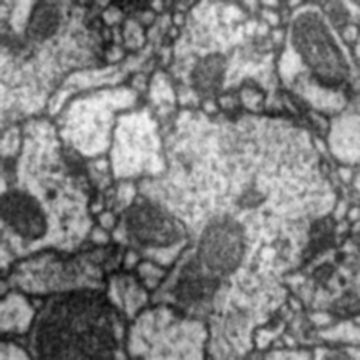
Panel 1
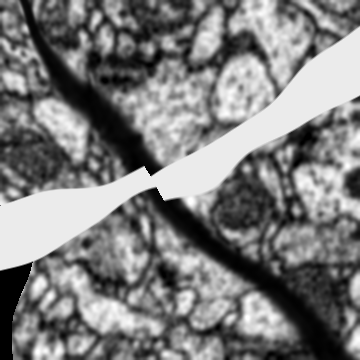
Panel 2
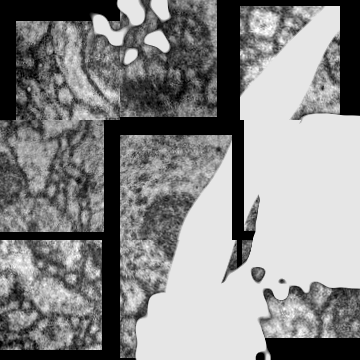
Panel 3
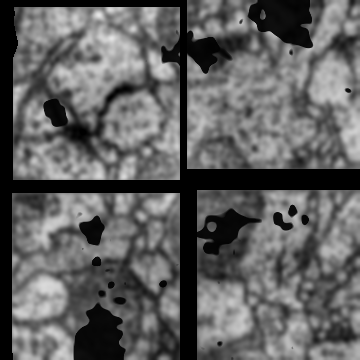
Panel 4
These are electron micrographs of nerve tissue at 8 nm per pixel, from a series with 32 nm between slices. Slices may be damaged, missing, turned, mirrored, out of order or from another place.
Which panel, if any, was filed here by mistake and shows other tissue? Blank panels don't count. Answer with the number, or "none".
none

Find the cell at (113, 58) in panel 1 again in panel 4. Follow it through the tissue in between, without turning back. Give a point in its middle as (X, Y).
(102, 61)

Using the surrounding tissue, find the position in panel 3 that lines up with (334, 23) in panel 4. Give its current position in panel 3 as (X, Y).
(77, 85)

